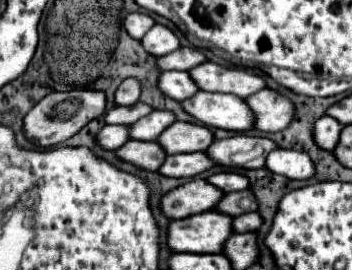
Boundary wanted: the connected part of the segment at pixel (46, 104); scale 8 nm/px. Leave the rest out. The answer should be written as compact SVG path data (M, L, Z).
M51 91L47 97L43 97L23 119L23 133L29 139L37 141L37 147L49 149L53 145L59 145L73 137L81 127L85 127L91 119L105 113L105 93L101 91Z

